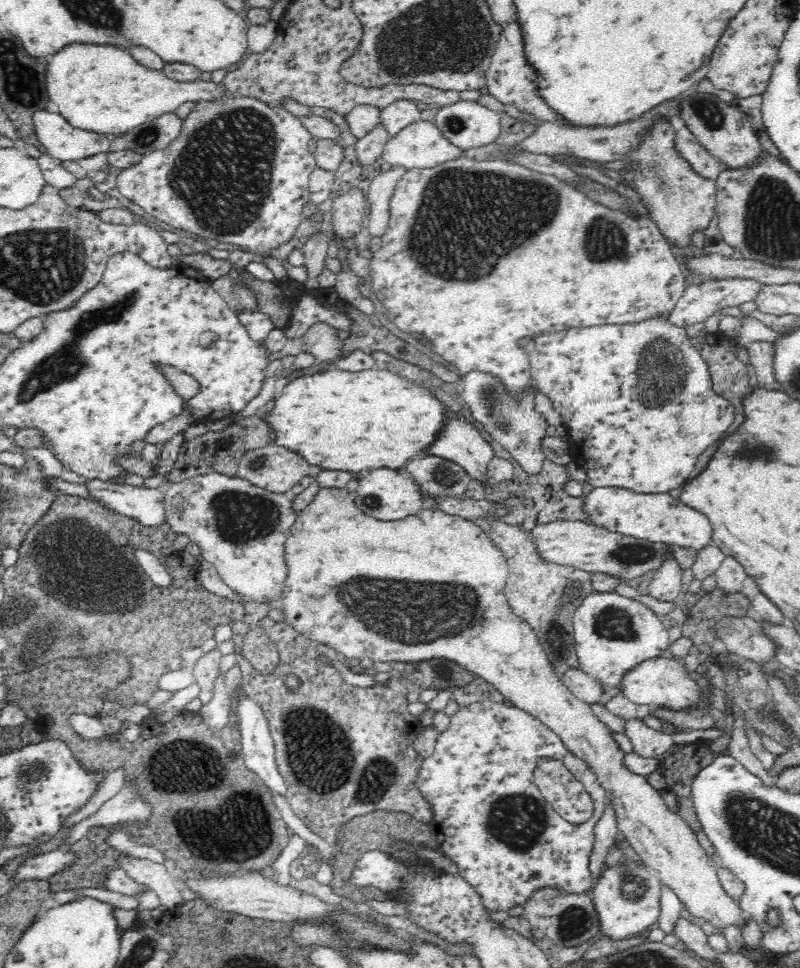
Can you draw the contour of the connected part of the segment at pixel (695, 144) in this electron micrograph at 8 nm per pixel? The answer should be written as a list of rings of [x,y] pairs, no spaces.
[[[688,125],[674,131],[674,150],[682,160],[685,160],[690,170],[700,178],[715,181],[726,168],[708,149],[700,144]]]

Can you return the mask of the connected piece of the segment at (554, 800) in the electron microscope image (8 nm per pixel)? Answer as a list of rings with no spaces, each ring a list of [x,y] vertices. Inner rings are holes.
[[[539,759],[533,771],[533,782],[544,799],[566,821],[581,825],[593,818],[595,806],[591,797],[561,760]]]

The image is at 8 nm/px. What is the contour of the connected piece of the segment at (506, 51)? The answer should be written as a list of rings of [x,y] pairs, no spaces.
[[[508,23],[504,25],[502,36],[496,43],[496,50],[492,55],[492,64],[490,70],[486,74],[486,85],[490,94],[502,103],[510,103],[516,105],[522,112],[534,114],[538,118],[546,121],[557,120],[545,103],[535,94],[536,86],[533,79],[533,70],[527,63],[523,55],[523,46],[521,30],[517,23]]]

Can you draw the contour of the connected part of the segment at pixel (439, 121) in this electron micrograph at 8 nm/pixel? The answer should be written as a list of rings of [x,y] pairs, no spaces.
[[[470,100],[441,107],[434,123],[462,151],[486,146],[501,134],[498,113]]]

